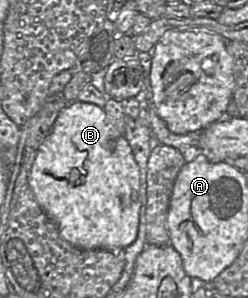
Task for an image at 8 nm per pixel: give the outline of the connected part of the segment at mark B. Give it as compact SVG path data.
M69 102L58 114L50 134L37 150L28 186L37 203L56 224L63 240L74 247L93 250L126 248L138 234L140 169L124 136L114 137L105 111L98 105Z

